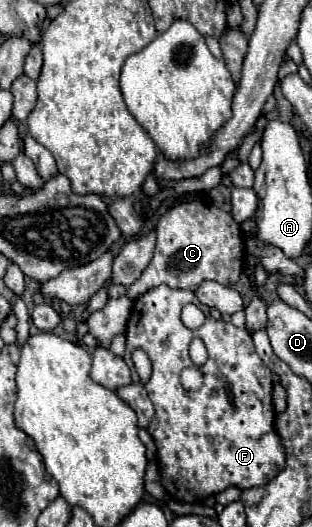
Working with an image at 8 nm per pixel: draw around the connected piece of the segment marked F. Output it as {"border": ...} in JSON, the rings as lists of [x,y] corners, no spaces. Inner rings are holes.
{"border":[[[165,284],[151,288],[143,296],[139,296],[133,304],[133,312],[129,316],[129,324],[125,330],[127,338],[127,350],[125,350],[125,362],[131,368],[133,382],[139,382],[139,376],[135,372],[131,354],[135,350],[143,350],[153,366],[153,374],[149,382],[145,384],[145,390],[149,392],[149,398],[153,400],[155,406],[155,418],[151,420],[147,432],[153,436],[155,446],[157,446],[157,460],[159,460],[159,470],[161,470],[161,484],[163,488],[181,502],[203,502],[209,496],[215,496],[223,492],[229,486],[235,486],[239,490],[247,490],[253,486],[263,486],[269,482],[277,472],[285,466],[285,454],[281,440],[275,432],[275,408],[271,400],[271,370],[261,362],[261,358],[255,352],[253,340],[247,328],[237,328],[231,322],[215,320],[209,314],[209,308],[203,306],[193,290],[181,290],[181,288],[169,288]],[[185,304],[195,304],[203,314],[205,314],[205,324],[197,330],[189,330],[181,322],[181,308]],[[193,336],[201,338],[207,346],[209,358],[201,366],[203,372],[203,386],[197,392],[185,390],[179,382],[181,370],[193,366],[189,360],[189,342]],[[225,386],[231,388],[235,394],[233,402],[225,394]]]}

